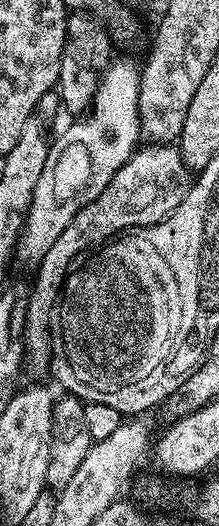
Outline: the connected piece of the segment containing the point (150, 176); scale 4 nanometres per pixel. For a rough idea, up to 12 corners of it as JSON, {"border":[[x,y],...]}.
{"border":[[144,143],[34,269],[24,332],[52,359],[53,310],[79,253],[176,210],[193,170]]}

